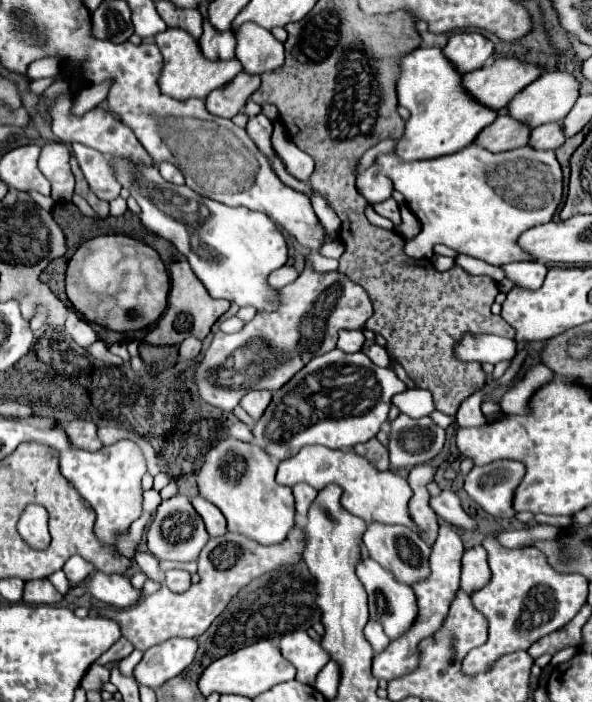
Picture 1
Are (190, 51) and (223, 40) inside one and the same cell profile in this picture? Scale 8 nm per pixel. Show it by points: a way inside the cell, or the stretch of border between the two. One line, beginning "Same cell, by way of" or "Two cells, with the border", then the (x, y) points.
Two cells, with the border (198, 38), (199, 45), (201, 46), (201, 51), (205, 54), (205, 57), (208, 57), (211, 61), (228, 61), (229, 59), (235, 58), (236, 56)

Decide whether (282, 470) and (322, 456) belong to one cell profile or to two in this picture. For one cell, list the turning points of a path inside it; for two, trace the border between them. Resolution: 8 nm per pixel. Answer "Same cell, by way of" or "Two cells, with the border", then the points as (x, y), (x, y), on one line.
Same cell, by way of (302, 468)

